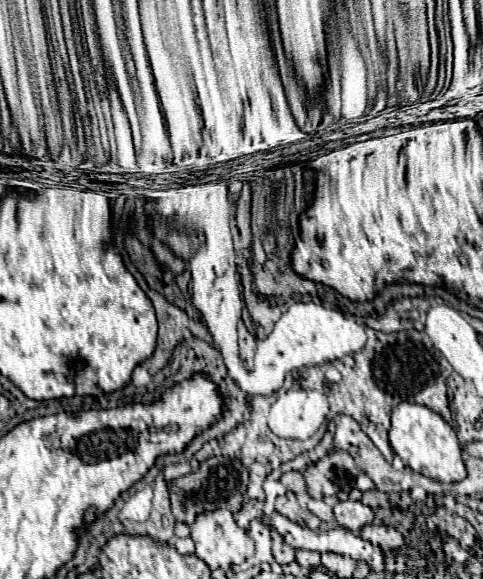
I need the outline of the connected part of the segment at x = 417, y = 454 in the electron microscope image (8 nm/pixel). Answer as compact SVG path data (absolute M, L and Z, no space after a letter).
M405 401L393 409L389 443L393 451L403 459L403 463L417 473L423 473L441 483L455 483L467 477L467 469L461 459L461 445L455 431L447 421L443 421L443 417L423 405L413 405Z

